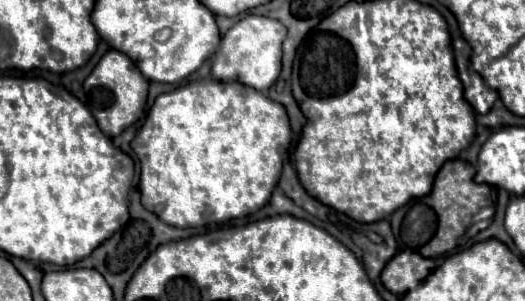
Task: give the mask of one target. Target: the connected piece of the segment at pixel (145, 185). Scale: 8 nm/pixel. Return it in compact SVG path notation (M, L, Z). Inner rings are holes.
M194 80L172 92L160 94L152 104L144 126L130 142L140 160L140 200L170 226L206 226L232 218L244 218L260 210L280 178L280 148L290 144L292 132L282 104L270 100L256 88L242 82Z

